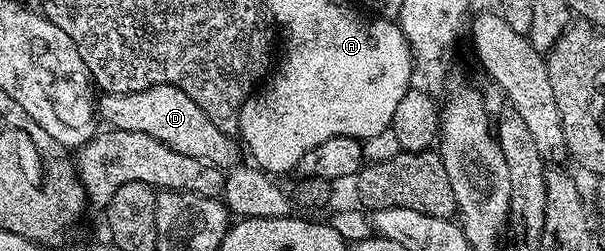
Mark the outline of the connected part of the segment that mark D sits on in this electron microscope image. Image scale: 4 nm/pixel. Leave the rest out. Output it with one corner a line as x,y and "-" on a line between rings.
152,86
130,94
102,93
99,118
106,127
114,130
155,136
155,140
167,144
167,148
217,166
222,172
228,172
243,162
242,143
234,135
215,128
207,112
203,112
203,108
199,108
199,104
195,104
195,100
191,100
191,96
177,86

